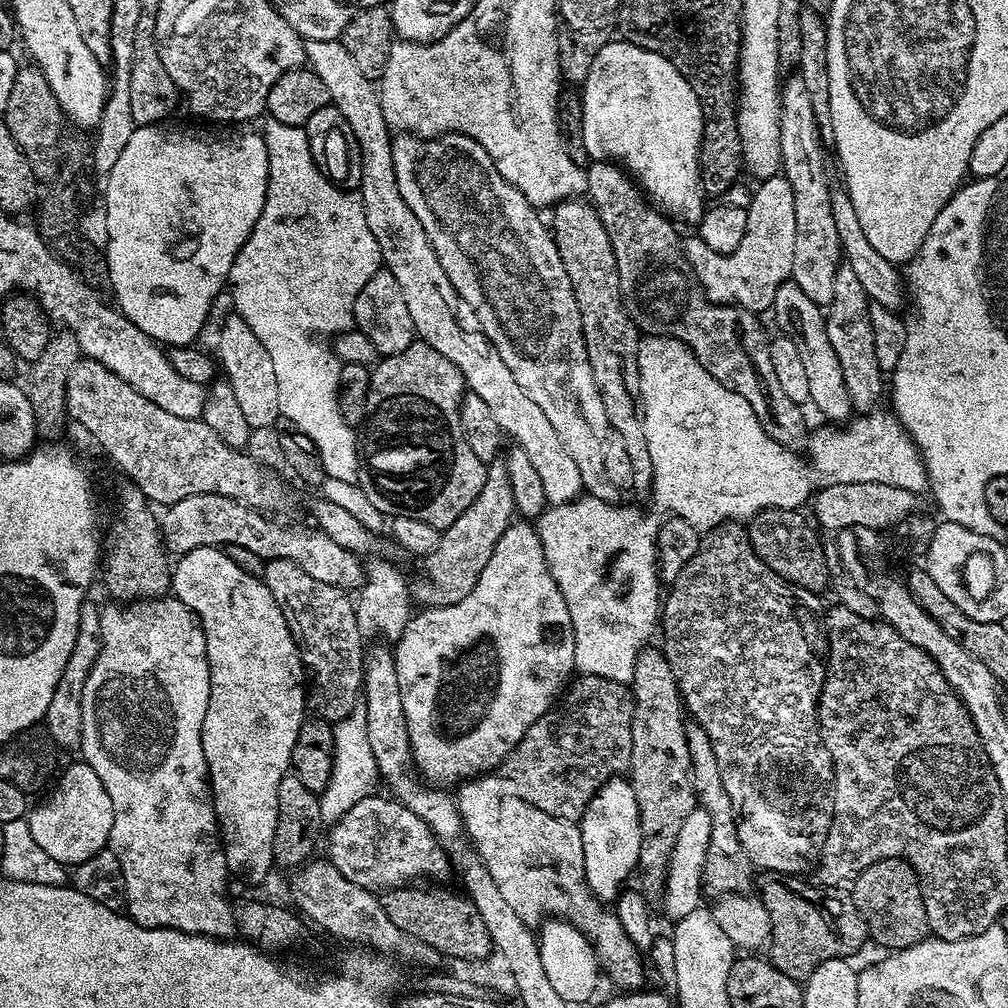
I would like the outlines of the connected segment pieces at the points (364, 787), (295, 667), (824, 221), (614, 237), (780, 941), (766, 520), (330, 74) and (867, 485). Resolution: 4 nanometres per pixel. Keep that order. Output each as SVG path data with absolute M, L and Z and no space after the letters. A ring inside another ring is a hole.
M357 705L346 718L333 725L332 732L335 748L334 766L331 770L330 782L319 795L320 821L326 826L335 824L337 818L350 810L351 806L356 805L362 798L375 795L376 786L380 784L374 752L370 748L364 706Z
M223 547L195 548L179 557L172 568L171 591L174 593L175 599L182 601L191 612L196 614L206 634L206 658L210 666L210 702L206 706L206 718L202 722L202 750L206 754L208 783L212 789L212 805L216 811L216 822L226 854L226 866L233 877L237 876L238 879L245 880L248 884L260 884L271 872L274 872L272 847L274 846L274 830L278 826L276 791L282 778L289 775L294 742L298 738L298 730L306 718L306 669L304 661L300 658L300 645L297 644L292 631L288 629L284 611L280 609L280 604L274 598L274 594L270 594L270 590L264 585L263 579L246 574L246 570L242 570L242 566L234 566L234 562L230 562L230 558L226 558Z
M799 74L783 81L779 85L780 132L782 175L790 182L794 190L794 266L790 280L802 288L807 298L816 304L826 306L834 298L834 274L842 260L838 230L834 227L834 214L830 210L830 183L824 174L824 156L820 153L820 140L816 134L816 104L812 101L809 81Z
M592 160L589 165L586 168L586 196L600 215L602 226L606 226L606 234L610 238L614 258L618 262L620 297L624 299L624 309L627 310L636 329L644 336L669 336L681 340L711 376L718 378L718 382L734 389L738 394L742 394L742 398L746 398L746 402L750 402L750 410L754 410L758 422L762 422L762 430L766 430L770 438L774 438L784 448L799 449L804 435L805 440L809 435L808 428L804 425L805 409L786 398L786 390L782 390L778 377L774 375L768 349L770 336L760 329L760 324L756 321L759 320L757 313L747 312L745 308L734 304L721 306L709 302L684 256L681 237L676 237L677 225L649 203L643 191L634 183L633 177L623 167L607 160Z
M772 870L761 871L755 877L754 888L770 914L772 934L766 945L766 956L774 967L782 970L782 974L804 982L820 963L827 959L852 958L864 943L869 943L866 922L851 902L845 903L844 916L840 912L827 912L812 901L816 896L815 887L800 892L794 881L783 880L776 874Z
M767 508L747 521L746 531L754 554L758 554L758 558L762 558L774 574L782 577L787 584L820 594L830 584L830 569L824 553L826 544L816 537L813 521L804 514L794 508Z
M310 40L304 45L304 55L307 67L326 82L326 90L330 90L332 99L331 107L342 110L342 118L350 122L352 138L356 141L356 148L360 151L360 183L358 185L358 195L366 210L366 226L370 226L370 234L374 234L374 239L378 241L378 250L383 267L398 281L398 286L402 289L402 299L406 302L406 310L410 310L410 322L414 322L416 335L425 344L434 346L442 358L450 358L458 370L462 370L462 378L467 391L478 394L482 402L486 402L490 414L494 414L494 422L498 422L501 433L505 437L512 436L511 443L517 448L526 450L530 462L534 466L542 481L542 490L546 490L548 504L568 504L571 500L577 499L582 492L582 474L578 474L578 465L574 458L570 458L570 453L562 446L562 438L558 438L558 433L554 426L546 419L546 413L530 399L530 394L518 386L514 374L510 374L510 369L506 367L506 362L502 362L498 350L486 338L486 334L481 332L478 318L473 314L471 306L463 300L454 290L450 278L446 278L446 270L442 270L442 262L438 262L438 254L434 254L434 246L430 246L430 238L426 238L426 230L422 230L422 222L414 218L414 210L406 206L406 201L402 199L402 194L398 191L398 178L394 178L394 158L392 157L392 136L386 118L382 114L380 105L380 93L377 85L358 70L354 58L344 49L340 40Z
M846 482L845 484L823 485L815 493L810 509L812 508L811 515L814 517L815 523L832 534L838 534L843 528L853 528L854 526L892 530L917 511L916 500L918 500L917 493L910 490L902 490L878 482Z

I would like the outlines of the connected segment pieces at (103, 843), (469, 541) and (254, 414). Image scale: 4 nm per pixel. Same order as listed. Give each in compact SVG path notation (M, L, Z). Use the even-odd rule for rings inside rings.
M77 762L64 773L59 773L52 797L33 807L26 819L30 826L30 834L34 834L34 842L50 858L65 866L77 866L94 858L100 851L108 848L110 826L114 826L114 806L110 802L110 794L106 794L106 786L102 786L102 778L94 774L89 764Z
M500 462L493 463L488 468L486 482L482 482L478 498L458 514L451 526L440 532L438 546L430 555L423 557L428 584L413 587L411 599L424 608L445 608L462 602L462 598L474 590L482 570L486 570L486 562L490 562L490 554L494 554L494 546L498 546L502 534L513 524L516 515L514 490L510 490L507 467Z
M229 314L224 320L224 329L216 340L216 352L219 367L233 388L239 409L250 428L271 429L276 421L281 419L278 410L278 382L274 379L274 365L270 353L266 351L266 346L262 346L262 342L258 342L258 334L254 334L254 330L246 326L241 316Z

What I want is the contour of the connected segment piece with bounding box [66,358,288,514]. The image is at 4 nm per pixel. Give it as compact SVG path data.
M82 358L69 370L66 406L69 417L73 421L76 419L100 443L101 450L128 475L125 477L153 505L167 506L182 502L182 498L190 498L194 494L222 494L255 508L257 512L276 514L288 496L283 482L270 469L263 468L254 457L247 456L247 451L227 445L204 420L177 418L162 410L162 406L154 406L150 398L142 398L134 386L122 382L118 374L106 370L102 362Z

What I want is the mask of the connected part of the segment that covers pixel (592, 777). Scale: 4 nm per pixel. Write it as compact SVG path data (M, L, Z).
M581 675L576 679L558 703L526 730L522 742L502 765L503 779L515 796L554 818L573 822L583 817L588 803L607 780L627 773L634 718L632 689L628 684L597 676Z

